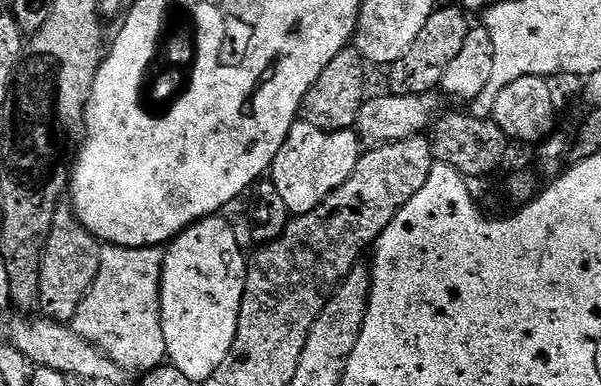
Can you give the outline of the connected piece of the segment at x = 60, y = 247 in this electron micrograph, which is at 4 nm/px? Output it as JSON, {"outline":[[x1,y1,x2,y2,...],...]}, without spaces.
{"outline":[[59,206,44,245,40,265,40,297,38,307,47,319,69,324,80,309,84,297,92,289,100,273,102,247,94,234,86,229,69,206]]}

